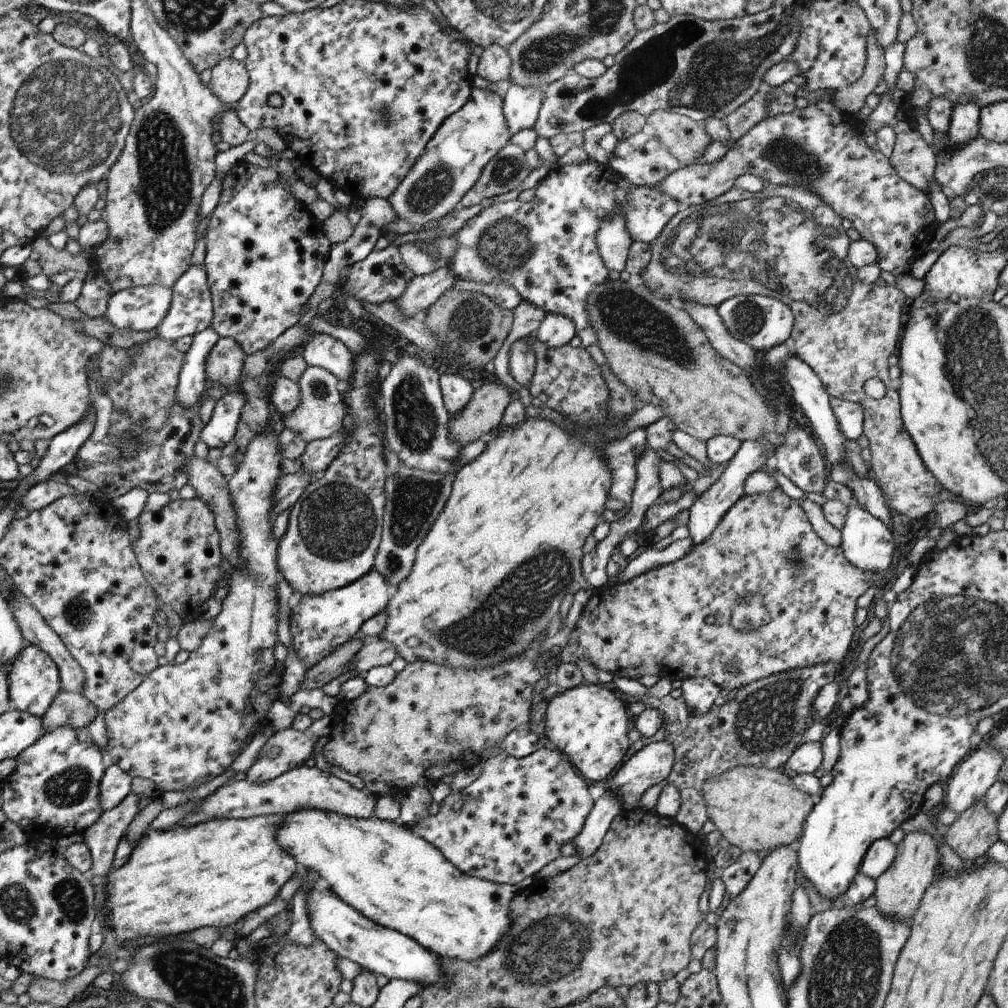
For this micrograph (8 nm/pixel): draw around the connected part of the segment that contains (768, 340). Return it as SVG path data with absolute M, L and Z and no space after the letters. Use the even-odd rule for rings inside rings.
M736 295L722 302L717 312L731 336L748 344L756 352L764 353L791 338L794 328L794 314L788 304L776 297L761 295Z

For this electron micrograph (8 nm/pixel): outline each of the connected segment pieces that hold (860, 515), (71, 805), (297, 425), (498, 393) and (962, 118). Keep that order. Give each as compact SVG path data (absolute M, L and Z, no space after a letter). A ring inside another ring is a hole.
M854 496L854 502L847 508L846 521L840 532L841 548L848 562L852 562L859 570L878 572L878 574L884 576L890 568L894 550L896 550L894 535L891 529L860 506L856 496Z
M60 726L44 734L33 747L29 747L14 759L16 770L3 781L6 817L20 825L32 840L40 840L46 834L59 838L83 833L90 826L94 826L104 814L101 780L107 769L103 760L105 754L96 742L90 739L81 742L77 737L77 729L72 726Z
M308 366L297 382L300 388L300 404L290 414L283 416L284 426L300 434L307 443L326 439L341 432L347 412L345 402L338 390L338 382L336 376L328 369Z
M500 381L480 386L466 404L466 408L456 416L450 416L450 436L462 447L474 440L485 439L501 424L506 408L511 402L512 391Z
M966 102L966 104L956 104L953 106L952 120L947 132L948 148L956 146L966 146L966 142L974 140L979 136L980 104L976 102Z

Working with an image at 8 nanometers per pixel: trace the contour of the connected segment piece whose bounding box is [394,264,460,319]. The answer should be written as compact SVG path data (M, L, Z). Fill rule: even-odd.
M449 264L441 265L429 275L414 276L394 304L404 316L419 318L422 310L434 304L446 290L452 289L452 284L459 279L458 276L454 276L454 270ZM397 299L400 300L397 302Z

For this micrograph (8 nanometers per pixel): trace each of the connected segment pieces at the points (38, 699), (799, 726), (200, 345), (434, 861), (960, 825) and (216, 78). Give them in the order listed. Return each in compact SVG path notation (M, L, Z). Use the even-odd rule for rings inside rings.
M27 644L14 666L10 666L10 699L15 709L43 717L61 690L60 670L44 650Z
M826 662L768 676L742 687L738 693L733 692L735 697L722 706L713 705L707 714L696 714L692 708L686 706L684 698L672 698L670 694L660 699L648 696L648 694L644 698L640 698L640 701L647 707L653 707L662 712L665 724L660 737L670 742L676 752L672 772L664 782L665 784L674 784L680 792L681 806L675 817L676 823L698 836L709 818L706 811L706 800L702 793L706 780L716 778L716 776L720 776L732 768L738 768L738 766L758 766L758 768L764 766L768 769L783 769L790 756L805 742L805 732L814 724L814 718L812 718L814 700L822 688L826 687L826 684L839 679L838 669L839 666L836 662Z
M211 327L192 336L190 348L185 353L185 365L181 369L180 383L177 386L176 401L184 408L192 408L200 402L206 389L208 354L220 338Z
M298 810L298 812L292 812L292 814L282 816L284 816L284 824L282 824L280 830L278 830L278 842L280 842L280 846L282 846L286 852L296 858L298 865L304 866L304 868L308 868L308 870L312 870L312 872L316 872L316 875L328 885L328 888L330 888L336 896L340 897L345 904L357 909L358 912L368 917L369 920L416 940L423 948L437 955L440 959L444 960L444 958L448 958L448 960L456 959L470 962L472 960L478 960L478 958L482 958L482 956L488 956L490 952L494 952L494 948L498 948L498 942L500 942L502 936L510 930L510 924L512 924L512 918L510 918L510 902L514 900L514 896L516 896L518 892L517 886L506 885L504 883L496 884L494 882L481 880L480 878L476 878L476 876L468 876L468 874L464 874L464 872L459 872L458 868L455 868L454 864L446 860L438 848L420 838L420 836L410 830L410 827L396 824L396 821L390 822L374 817L366 819L350 818L348 816L334 814L334 812L322 812L322 810Z
M980 800L952 823L944 842L952 847L962 862L974 863L994 842L999 842L997 820L998 816L990 814Z
M220 57L212 70L209 88L224 104L237 104L249 88L246 66L232 57Z

